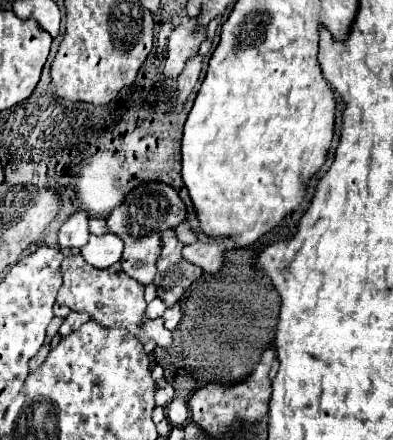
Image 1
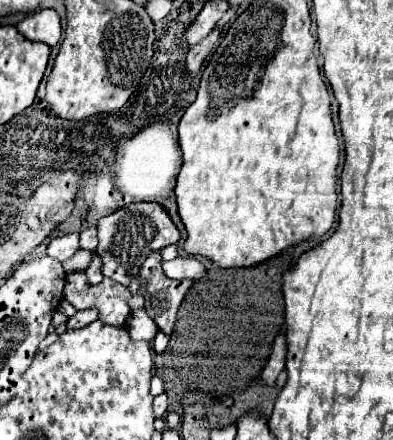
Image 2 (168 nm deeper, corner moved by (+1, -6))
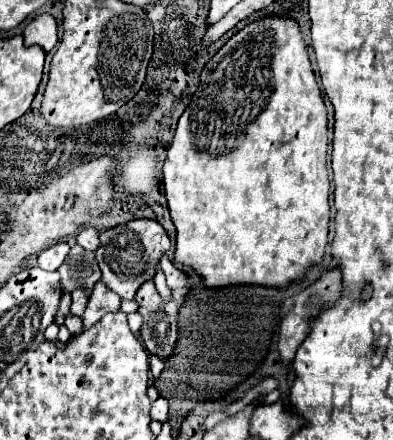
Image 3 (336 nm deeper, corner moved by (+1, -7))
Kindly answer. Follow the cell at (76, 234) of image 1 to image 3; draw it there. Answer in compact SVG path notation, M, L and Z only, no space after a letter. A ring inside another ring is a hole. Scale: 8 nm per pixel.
M57 242L53 246L49 246L47 250L43 250L39 254L39 266L43 270L57 270L61 266L61 262L65 260L65 256L69 254L69 244L67 242Z

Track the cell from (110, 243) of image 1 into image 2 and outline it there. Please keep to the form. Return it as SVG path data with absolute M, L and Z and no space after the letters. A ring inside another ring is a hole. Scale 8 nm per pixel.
M93 253L93 263L89 265L89 271L85 271L85 275L87 275L87 283L89 283L89 285L97 285L97 283L103 281L103 275L101 275L101 259L99 259L99 255Z

